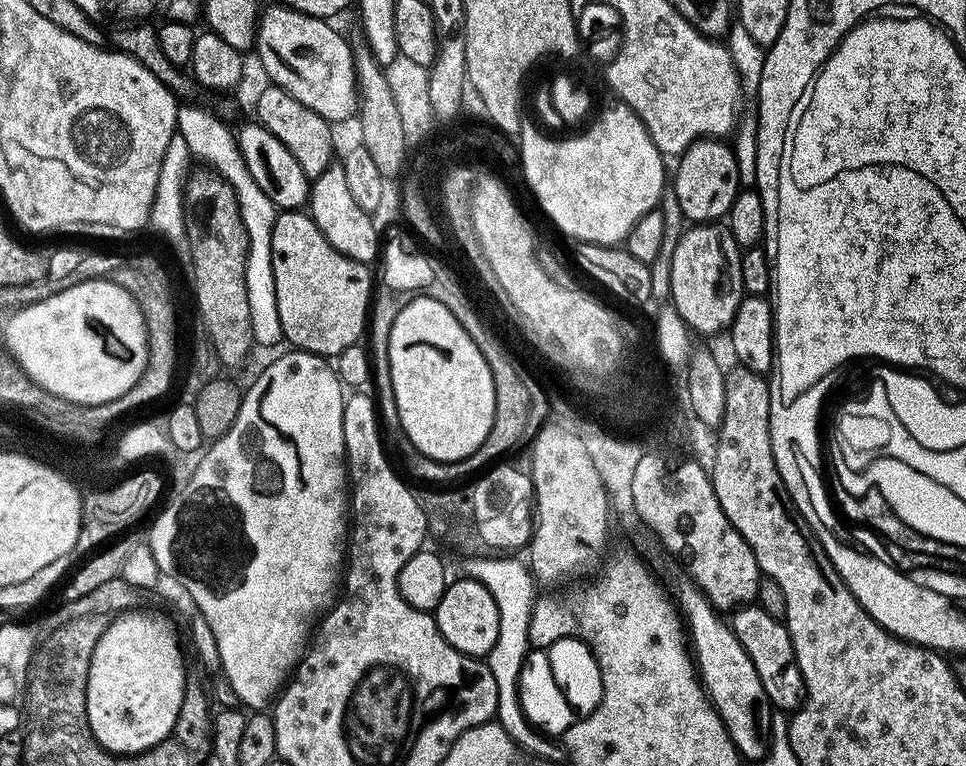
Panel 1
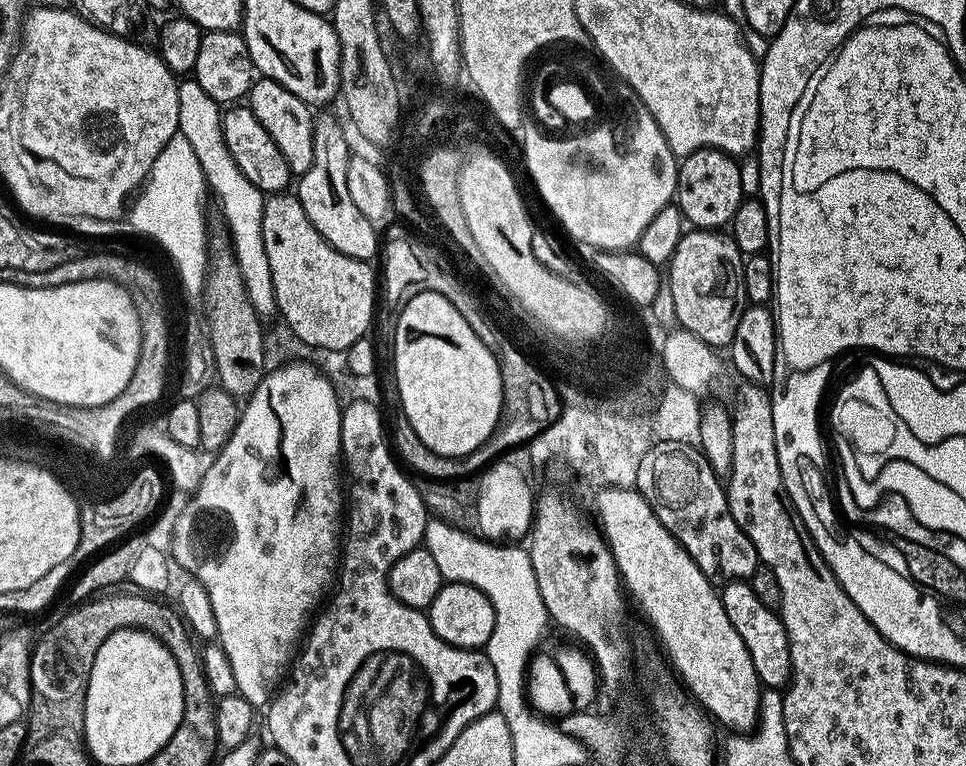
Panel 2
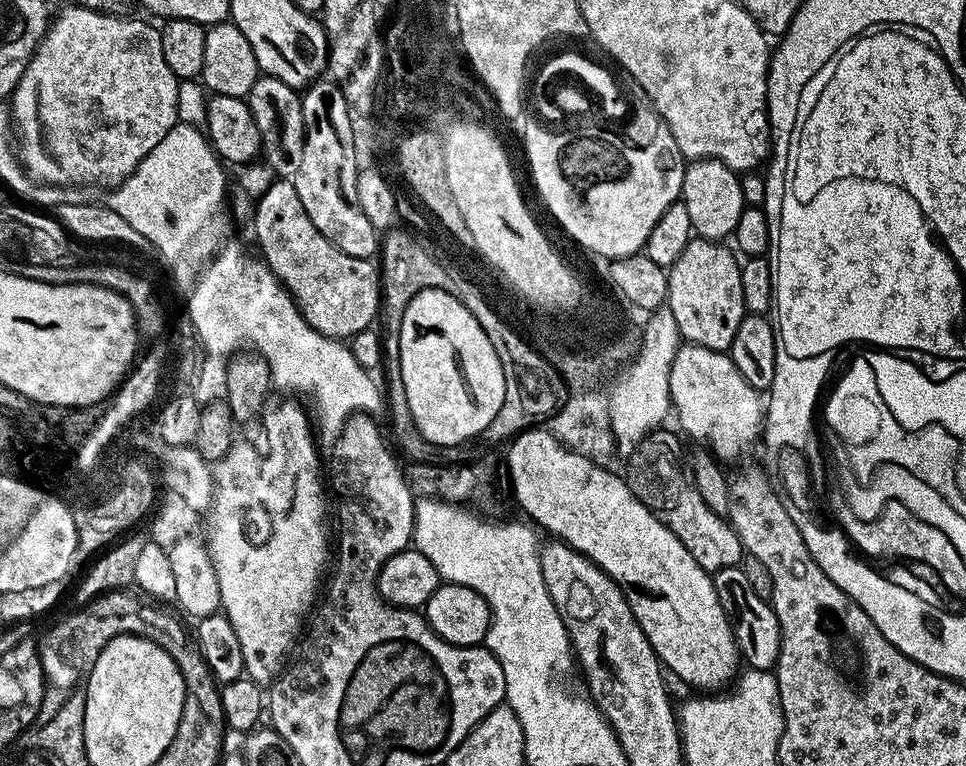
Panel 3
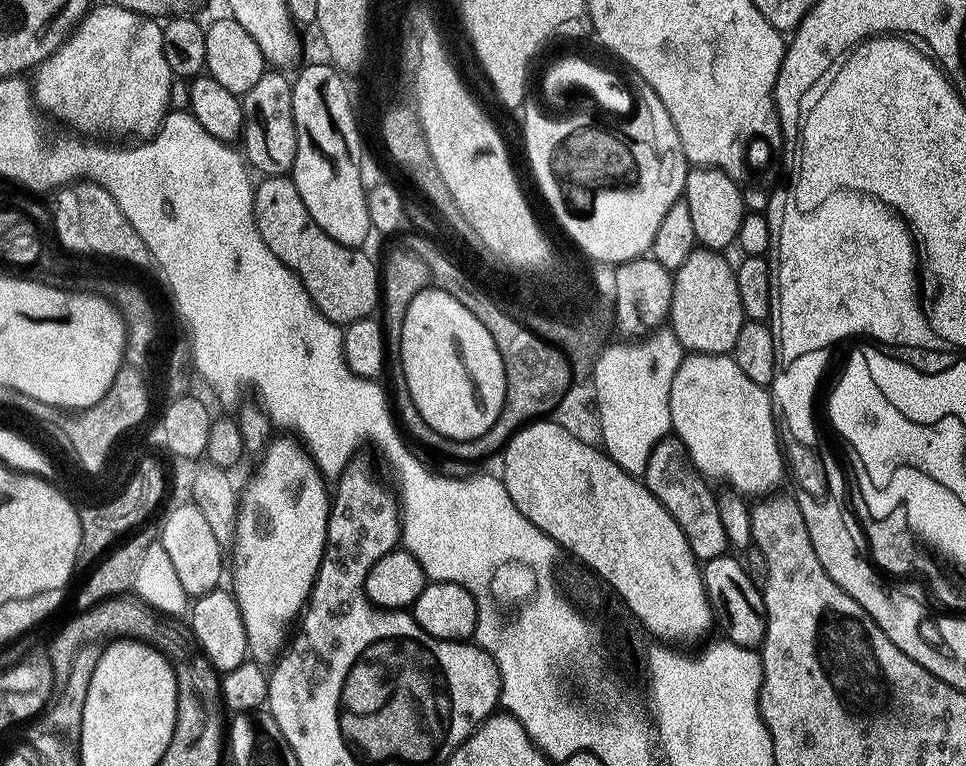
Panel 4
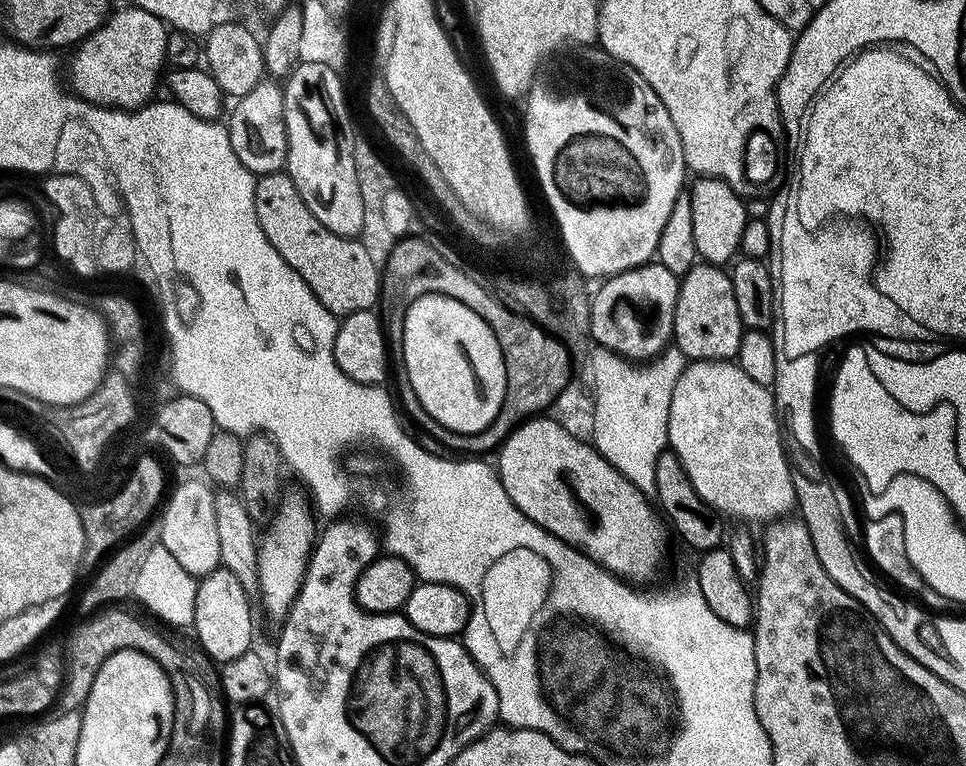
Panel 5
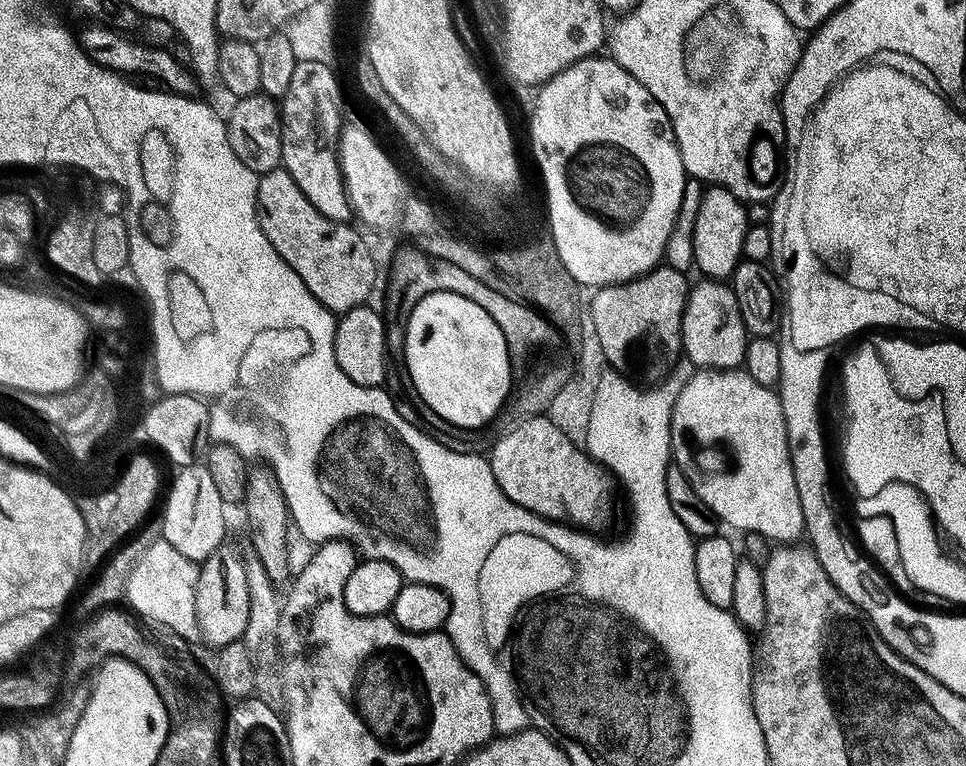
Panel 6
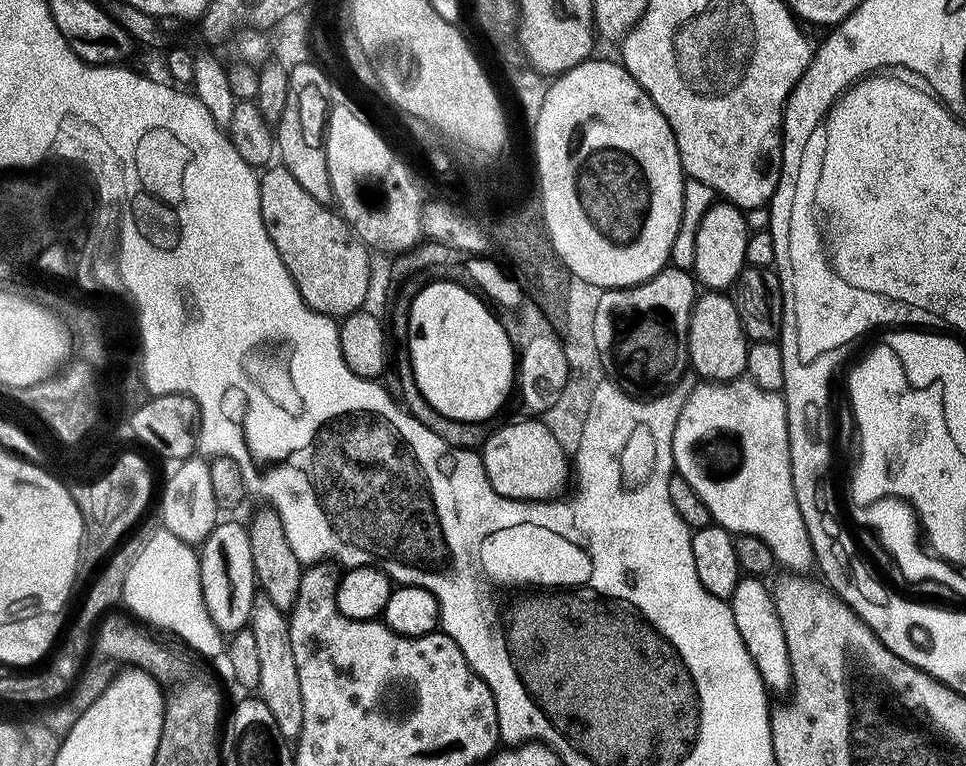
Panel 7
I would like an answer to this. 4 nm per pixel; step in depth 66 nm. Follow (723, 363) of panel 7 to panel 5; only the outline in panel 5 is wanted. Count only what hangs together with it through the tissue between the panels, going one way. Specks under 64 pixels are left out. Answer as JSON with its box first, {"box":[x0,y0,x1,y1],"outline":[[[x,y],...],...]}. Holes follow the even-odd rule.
{"box":[671,262,746,361],"outline":[[[698,262],[684,275],[671,331],[676,335],[675,347],[680,348],[689,361],[732,360],[735,357],[746,329],[738,314],[732,277],[721,265]]]}

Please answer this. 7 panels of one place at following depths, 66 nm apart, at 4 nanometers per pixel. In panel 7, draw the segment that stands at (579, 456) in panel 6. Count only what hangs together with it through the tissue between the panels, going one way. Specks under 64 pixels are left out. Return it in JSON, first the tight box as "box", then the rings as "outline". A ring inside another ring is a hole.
{"box":[482,418,570,500],"outline":[[[524,418],[528,420],[516,420],[513,424],[504,424],[482,447],[482,459],[484,469],[490,478],[490,486],[498,490],[511,500],[550,500],[559,497],[565,491],[564,483],[570,480],[570,456],[558,446],[554,434],[544,425],[543,419]]]}

